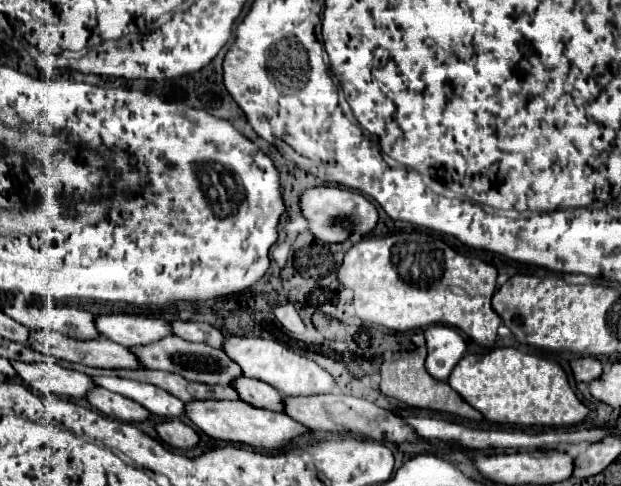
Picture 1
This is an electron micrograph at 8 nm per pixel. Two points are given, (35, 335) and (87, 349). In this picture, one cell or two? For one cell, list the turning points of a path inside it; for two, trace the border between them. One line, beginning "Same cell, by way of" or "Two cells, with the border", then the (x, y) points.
Same cell, by way of (62, 342)

